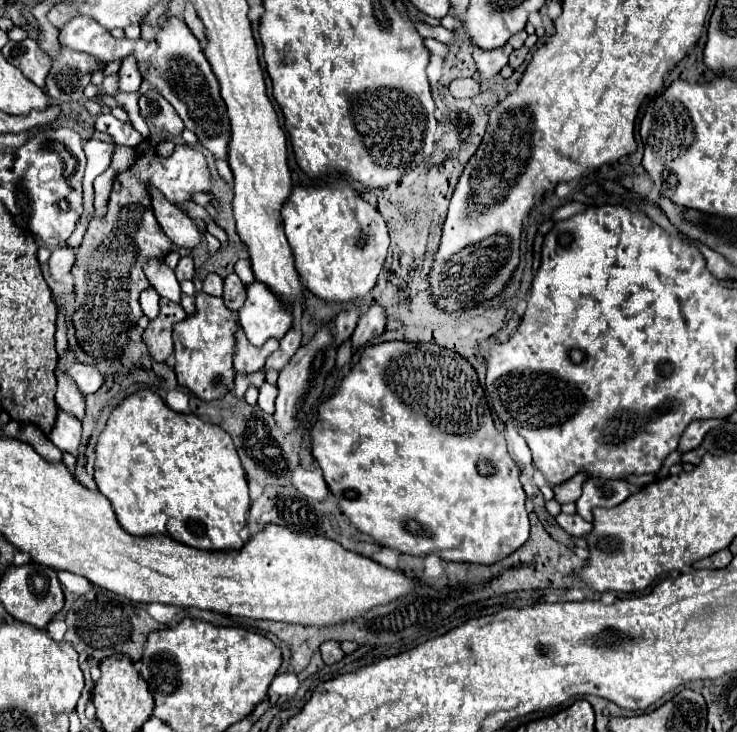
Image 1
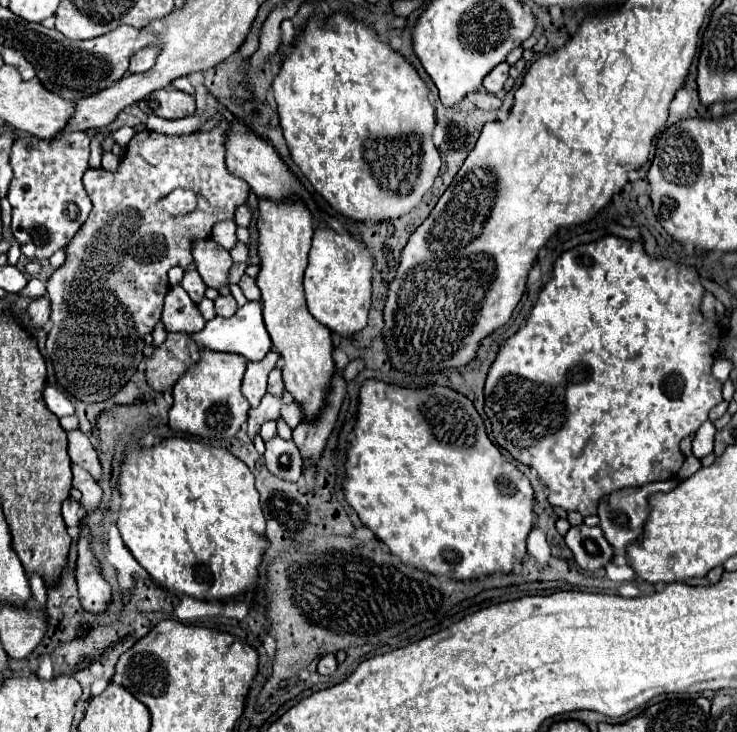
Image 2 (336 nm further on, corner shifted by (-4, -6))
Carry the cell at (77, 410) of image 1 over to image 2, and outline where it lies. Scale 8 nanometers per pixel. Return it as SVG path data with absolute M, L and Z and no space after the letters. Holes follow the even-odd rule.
M79 429L69 431L69 457L71 457L71 461L75 465L89 471L91 477L99 483L99 479L101 479L101 463L99 463L97 451L93 449L91 441Z

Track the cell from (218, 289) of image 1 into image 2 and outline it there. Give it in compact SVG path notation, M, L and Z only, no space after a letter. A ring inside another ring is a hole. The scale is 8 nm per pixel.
M227 295L227 297L217 297L217 301L215 301L215 311L217 311L217 315L231 317L231 315L237 311L237 303L235 303L235 299L233 299L231 295Z

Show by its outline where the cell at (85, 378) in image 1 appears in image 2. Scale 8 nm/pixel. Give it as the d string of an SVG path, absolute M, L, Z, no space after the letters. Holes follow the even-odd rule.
M45 385L43 389L43 401L47 405L47 409L57 415L57 417L65 417L65 415L73 415L73 405L71 401L65 397L65 393L61 393L59 389L51 387L51 385Z

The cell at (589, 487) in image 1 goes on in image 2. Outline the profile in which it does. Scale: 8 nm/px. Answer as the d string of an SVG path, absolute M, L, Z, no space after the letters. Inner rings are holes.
M659 481L659 483L649 483L649 485L643 485L643 487L629 487L629 489L621 489L621 491L615 491L611 495L607 495L605 499L601 499L599 503L599 527L603 529L603 535L605 539L615 547L615 549L625 549L631 541L639 539L641 533L643 533L643 525L651 513L651 505L649 505L649 497L657 491L671 491L673 487L677 485L677 481Z

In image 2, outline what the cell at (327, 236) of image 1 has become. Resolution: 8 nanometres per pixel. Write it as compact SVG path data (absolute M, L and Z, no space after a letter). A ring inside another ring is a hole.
M327 225L315 229L309 265L305 269L305 299L309 313L341 337L359 333L367 325L367 311L371 307L371 269L373 255L367 251L365 243L349 233L335 233Z

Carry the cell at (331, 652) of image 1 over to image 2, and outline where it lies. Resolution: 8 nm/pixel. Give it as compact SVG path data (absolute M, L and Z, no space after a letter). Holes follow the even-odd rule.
M325 655L325 657L321 657L321 661L319 661L319 665L317 665L317 671L319 671L321 675L331 675L335 669L337 669L337 659L335 659L335 655Z

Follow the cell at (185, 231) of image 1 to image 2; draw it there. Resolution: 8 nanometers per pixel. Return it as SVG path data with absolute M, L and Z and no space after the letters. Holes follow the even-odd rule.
M211 239L195 241L193 257L197 271L207 287L219 289L229 285L229 269L233 265L233 259L227 249L223 249L219 243Z

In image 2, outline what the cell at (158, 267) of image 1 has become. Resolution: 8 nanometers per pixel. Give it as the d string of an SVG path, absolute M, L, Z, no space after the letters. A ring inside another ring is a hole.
M181 285L169 289L161 321L167 333L197 333L205 327L203 315Z

